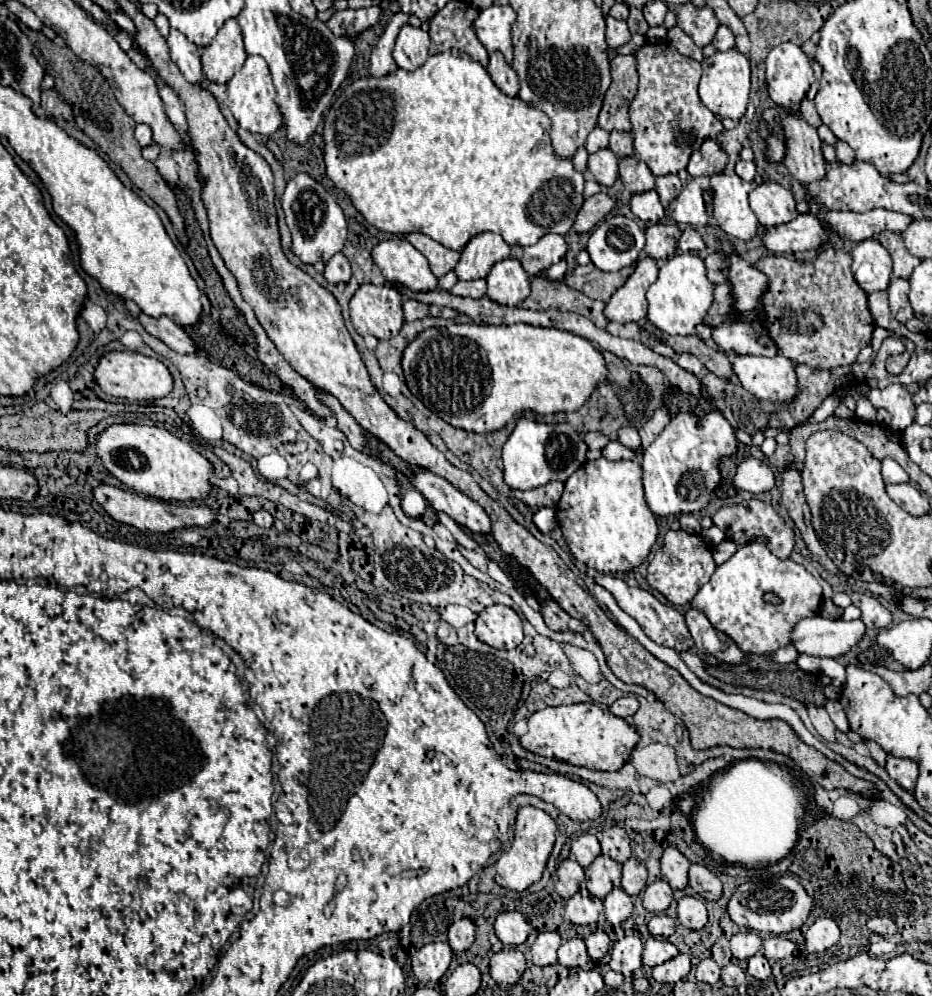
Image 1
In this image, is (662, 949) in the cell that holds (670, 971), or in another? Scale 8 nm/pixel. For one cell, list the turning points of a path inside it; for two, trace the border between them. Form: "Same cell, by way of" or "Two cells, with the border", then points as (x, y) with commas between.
Two cells, with the border (650, 970), (655, 966), (659, 966), (659, 964), (671, 961), (680, 953)

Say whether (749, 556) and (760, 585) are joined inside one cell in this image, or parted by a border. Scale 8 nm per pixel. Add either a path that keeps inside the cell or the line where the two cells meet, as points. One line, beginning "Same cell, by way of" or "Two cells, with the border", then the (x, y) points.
Same cell, by way of (763, 584)

